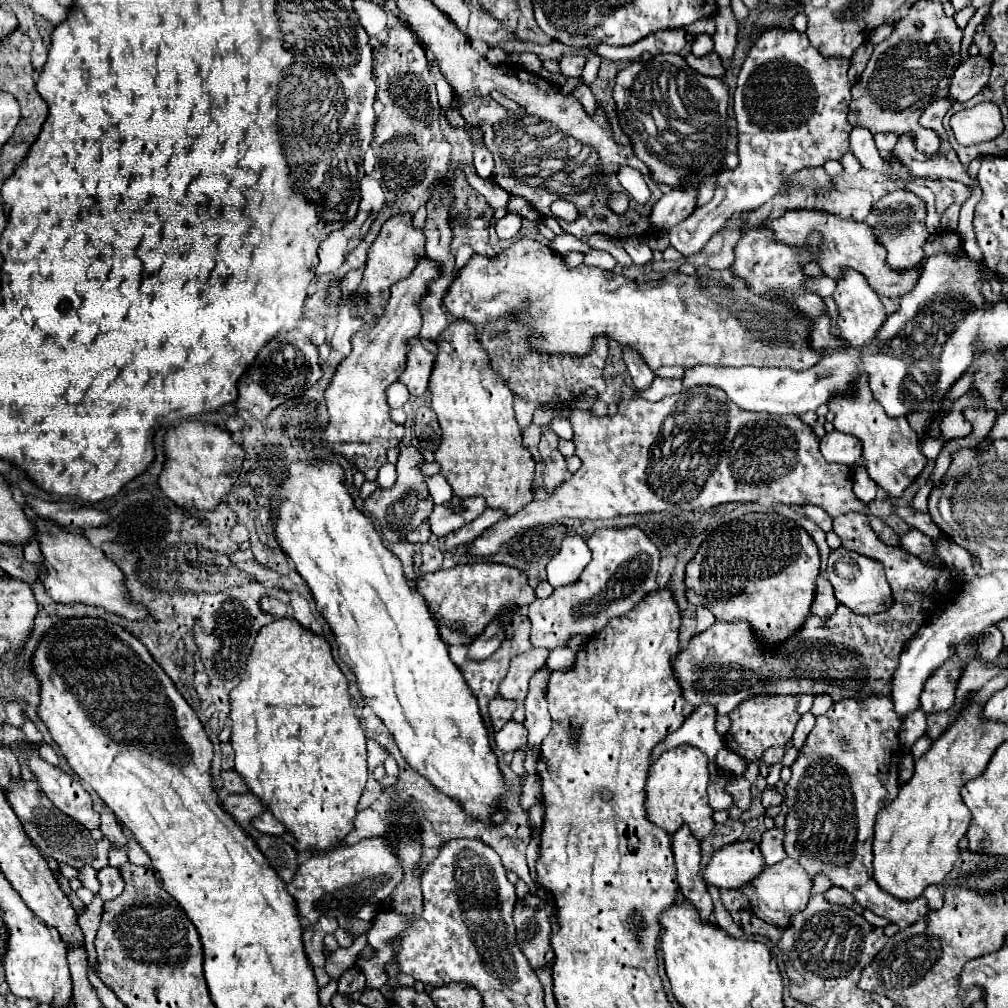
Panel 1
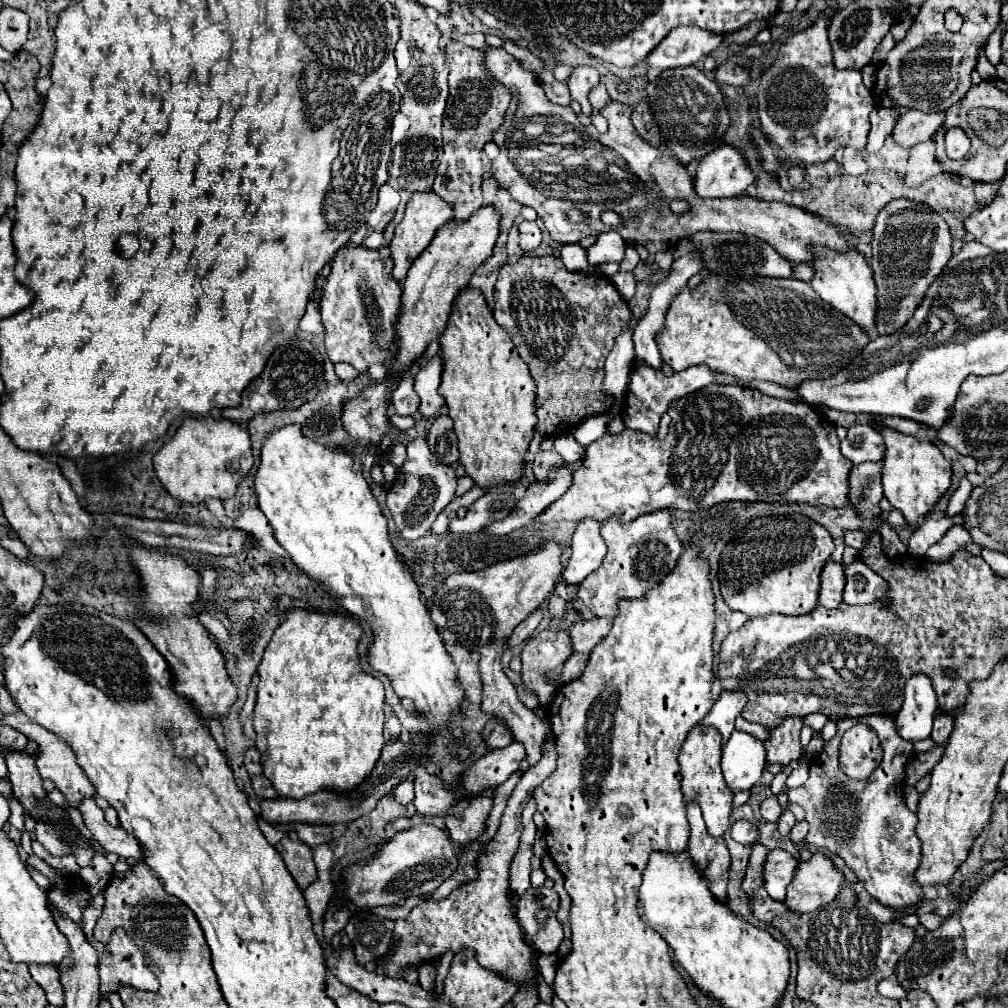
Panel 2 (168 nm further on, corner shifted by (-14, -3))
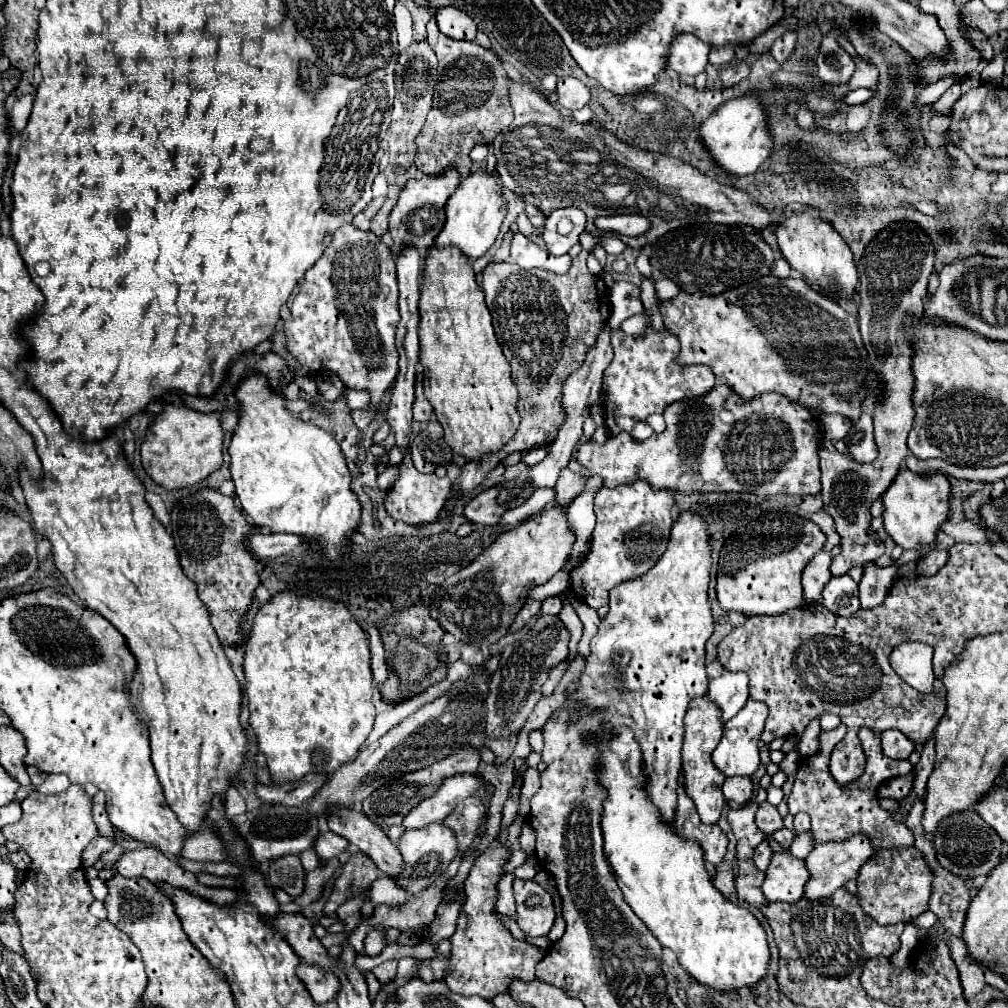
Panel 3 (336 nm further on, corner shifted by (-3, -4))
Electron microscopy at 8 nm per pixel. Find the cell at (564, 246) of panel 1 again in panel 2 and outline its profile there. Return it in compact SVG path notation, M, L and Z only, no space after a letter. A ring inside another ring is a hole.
M614 231L600 233L598 241L592 247L588 247L590 265L602 265L602 263L610 263L610 261L620 263L622 257L624 257L624 241Z

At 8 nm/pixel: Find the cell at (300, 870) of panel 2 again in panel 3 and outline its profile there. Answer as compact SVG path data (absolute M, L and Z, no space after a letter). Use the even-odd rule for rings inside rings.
M283 856L269 864L267 880L271 886L285 890L291 898L299 896L305 888L305 870L297 856Z

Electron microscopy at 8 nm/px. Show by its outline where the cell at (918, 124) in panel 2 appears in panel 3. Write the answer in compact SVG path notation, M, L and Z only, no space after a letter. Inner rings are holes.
M951 86L935 104L933 104L933 108L935 108L935 112L939 112L939 114L945 114L945 112L949 112L951 110L951 106L959 100L959 96L961 96L961 86Z

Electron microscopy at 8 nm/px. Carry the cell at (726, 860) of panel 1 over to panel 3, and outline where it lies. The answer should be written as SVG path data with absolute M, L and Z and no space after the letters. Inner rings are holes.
M787 852L773 854L771 866L767 868L767 878L763 882L763 894L771 902L797 902L803 898L807 884L807 864Z

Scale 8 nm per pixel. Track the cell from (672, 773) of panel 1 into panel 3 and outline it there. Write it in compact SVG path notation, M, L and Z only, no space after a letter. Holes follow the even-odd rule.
M707 696L691 700L685 714L685 742L683 742L681 754L683 754L685 790L693 798L703 824L715 824L721 816L721 808L725 802L721 792L725 778L723 774L719 774L719 770L711 762L711 752L717 748L721 734L723 734L723 720L719 718L719 708L715 706L715 702L711 702L711 698Z

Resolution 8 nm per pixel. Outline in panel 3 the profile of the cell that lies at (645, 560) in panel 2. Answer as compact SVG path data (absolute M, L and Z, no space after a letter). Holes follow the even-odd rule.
M633 482L617 488L603 488L595 496L597 524L591 536L589 554L571 570L571 590L591 608L609 602L609 590L629 578L645 574L663 556L673 526L675 490L655 490L649 482Z

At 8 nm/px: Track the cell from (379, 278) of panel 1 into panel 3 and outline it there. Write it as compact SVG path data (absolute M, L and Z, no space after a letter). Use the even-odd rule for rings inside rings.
M451 168L445 170L439 176L427 176L427 174L417 174L413 180L409 180L389 216L389 234L393 236L395 242L395 250L393 254L397 256L401 252L403 246L413 244L417 248L429 248L437 234L443 230L443 222L445 222L445 204L449 200L449 196L457 190L459 186L459 178L461 174Z

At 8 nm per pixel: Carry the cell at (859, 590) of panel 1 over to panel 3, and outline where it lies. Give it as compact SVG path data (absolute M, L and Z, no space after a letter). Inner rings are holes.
M851 576L831 578L823 588L823 606L839 616L851 616L859 610L859 592Z

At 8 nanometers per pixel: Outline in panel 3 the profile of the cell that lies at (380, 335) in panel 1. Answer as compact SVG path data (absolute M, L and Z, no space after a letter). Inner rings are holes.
M471 170L471 174L459 184L459 190L451 194L447 206L447 222L441 234L437 236L437 246L457 246L463 250L469 258L483 256L495 242L499 228L507 216L507 206L503 198L503 186L499 184L497 172L487 170ZM463 236L463 238L461 238Z

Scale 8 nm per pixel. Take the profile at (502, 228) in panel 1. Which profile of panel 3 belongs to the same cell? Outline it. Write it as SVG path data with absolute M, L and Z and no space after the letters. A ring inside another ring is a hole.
M515 234L513 236L513 242L511 242L511 262L519 264L523 270L545 268L545 270L551 270L555 274L563 274L571 266L571 258L567 254L555 258L547 248L535 246L523 234Z

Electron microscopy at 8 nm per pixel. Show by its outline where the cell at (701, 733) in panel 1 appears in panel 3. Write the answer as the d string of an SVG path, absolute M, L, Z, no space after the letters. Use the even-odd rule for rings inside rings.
M725 670L719 678L709 680L707 696L723 710L723 722L731 720L747 702L747 674Z

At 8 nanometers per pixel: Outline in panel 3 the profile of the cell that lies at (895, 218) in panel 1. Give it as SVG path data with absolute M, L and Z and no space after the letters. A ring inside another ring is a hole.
M895 222L889 228L885 228L867 246L863 258L857 264L859 280L861 280L861 288L859 288L859 296L861 296L861 302L859 302L859 328L861 328L865 348L869 352L871 370L875 370L875 374L879 374L879 378L883 378L883 386L887 386L887 400L883 398L883 402L875 402L875 410L873 410L873 424L877 428L877 444L879 444L879 456L877 456L875 462L869 462L869 464L849 462L847 456L843 456L843 454L839 454L835 450L831 440L823 440L823 444L821 444L821 484L823 484L821 498L823 498L825 510L835 520L837 534L841 536L841 552L833 558L831 565L831 574L833 576L843 576L853 566L863 568L865 564L869 564L871 560L875 560L877 556L881 556L885 552L885 546L881 546L879 538L871 536L869 508L891 486L897 472L901 470L903 458L907 456L907 434L911 430L915 410L913 410L913 404L911 404L911 394L913 394L911 344L909 344L909 332L907 332L907 328L903 328L903 318L905 318L907 312L923 314L923 308L925 308L923 300L925 300L925 294L927 294L929 276L933 272L933 258L935 256L933 256L931 242L929 242L927 234L919 230L919 226L915 226L913 222Z

